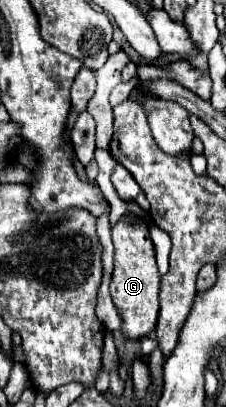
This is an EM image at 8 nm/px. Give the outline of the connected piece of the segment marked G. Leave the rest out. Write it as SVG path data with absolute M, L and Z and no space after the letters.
M125 213L113 225L113 245L115 245L115 271L111 279L111 297L123 317L123 333L131 339L141 339L151 333L157 323L159 313L159 271L155 263L155 249L149 237L149 227L135 215Z

